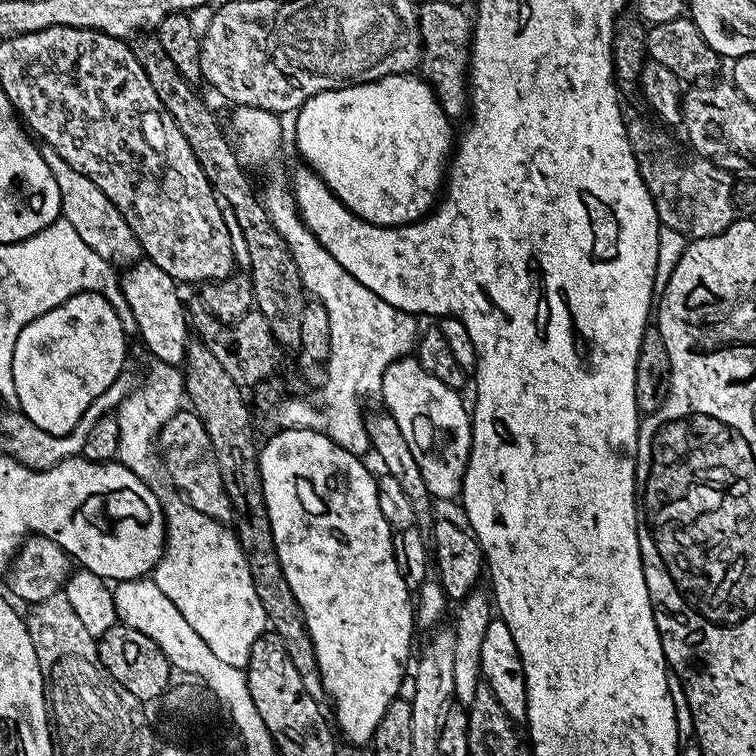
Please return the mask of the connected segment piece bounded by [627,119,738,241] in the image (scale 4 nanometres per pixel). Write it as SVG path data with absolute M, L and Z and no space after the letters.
M632 119L627 121L627 126L628 141L661 225L676 230L689 241L710 238L726 231L738 216L732 201L732 173L717 166L713 160L683 156L671 134L663 132L668 131L663 127L655 128L644 120Z

